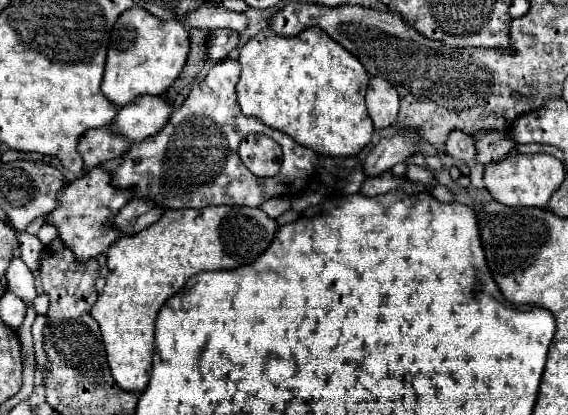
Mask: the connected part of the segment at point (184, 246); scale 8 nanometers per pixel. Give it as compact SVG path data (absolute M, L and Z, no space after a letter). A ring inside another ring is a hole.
M259 207L169 209L143 233L119 237L109 247L107 283L91 315L101 327L113 379L123 391L141 393L149 383L155 317L161 305L197 273L253 263L267 249L275 231L277 223Z

